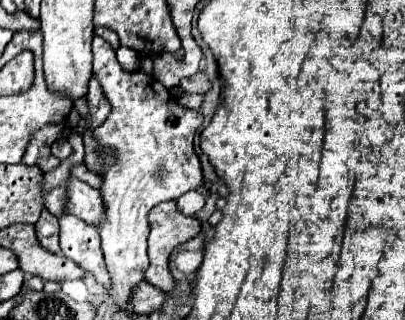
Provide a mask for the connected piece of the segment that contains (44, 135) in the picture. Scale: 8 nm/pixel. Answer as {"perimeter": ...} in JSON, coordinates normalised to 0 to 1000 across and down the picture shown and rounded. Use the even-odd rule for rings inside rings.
{"perimeter":[[[119,391],[119,397],[99,403],[99,409],[79,428],[79,447],[74,447],[74,459],[64,466],[54,509],[64,509],[64,516],[89,516],[99,497],[123,491],[123,484],[128,484],[128,478],[123,478],[123,453],[128,453],[138,434],[158,428],[158,422],[163,422],[158,403],[143,397],[143,391]]]}

